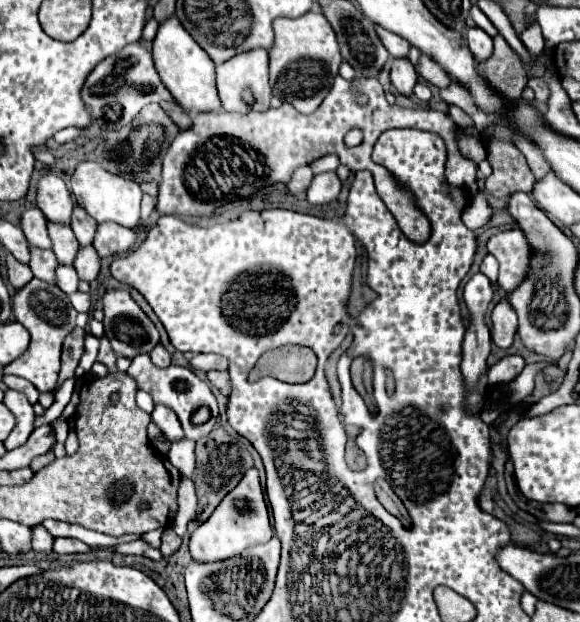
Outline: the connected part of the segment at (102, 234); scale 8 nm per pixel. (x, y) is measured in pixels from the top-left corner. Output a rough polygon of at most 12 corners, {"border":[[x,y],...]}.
{"border":[[113,221],[97,225],[99,257],[127,253],[137,235]]}

